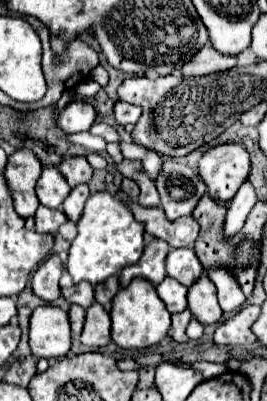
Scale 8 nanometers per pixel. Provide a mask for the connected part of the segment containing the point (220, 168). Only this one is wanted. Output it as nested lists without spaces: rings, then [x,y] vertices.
[[[237,142],[215,146],[199,160],[199,174],[207,186],[207,194],[217,202],[231,200],[249,178],[249,170],[249,154]]]

